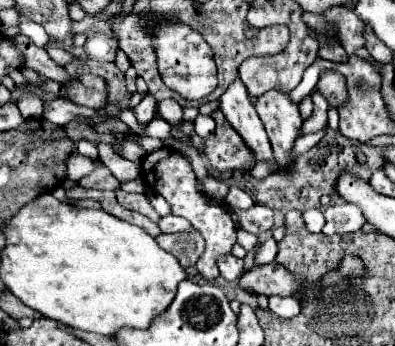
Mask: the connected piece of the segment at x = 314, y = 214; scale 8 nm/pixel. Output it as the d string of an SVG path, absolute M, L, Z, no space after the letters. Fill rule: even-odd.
M310 209L310 211L304 211L302 213L302 219L304 219L304 225L310 233L320 233L322 227L324 227L324 215L320 209Z

